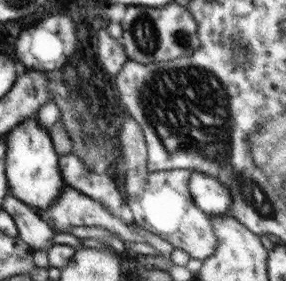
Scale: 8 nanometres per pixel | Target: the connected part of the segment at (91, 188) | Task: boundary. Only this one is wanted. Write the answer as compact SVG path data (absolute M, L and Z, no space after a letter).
M73 154L59 157L58 164L65 184L70 184L74 189L100 202L113 217L120 217L124 202L113 177L106 172L87 170L83 162Z

